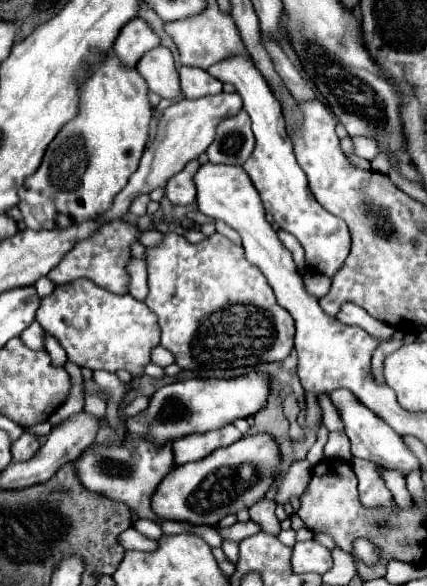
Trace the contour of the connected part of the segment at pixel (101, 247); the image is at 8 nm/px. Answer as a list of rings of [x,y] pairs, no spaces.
[[[121,219],[103,223],[93,235],[79,241],[63,259],[61,263],[49,271],[49,279],[55,285],[65,285],[75,279],[87,277],[95,285],[113,291],[113,293],[127,293],[127,259],[131,259],[131,245],[139,241],[143,229],[131,223],[125,223]]]

